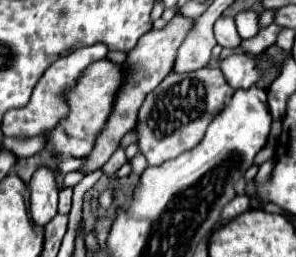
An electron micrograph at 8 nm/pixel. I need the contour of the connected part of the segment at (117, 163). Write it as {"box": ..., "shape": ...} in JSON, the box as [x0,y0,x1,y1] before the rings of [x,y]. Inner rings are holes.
{"box":[102,149,126,175],"shape":[[[118,149],[110,159],[108,159],[108,163],[102,167],[104,169],[104,173],[106,175],[114,175],[122,165],[126,163],[126,155],[124,155],[124,149]]]}

